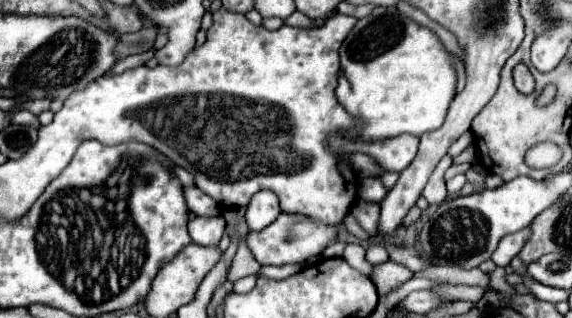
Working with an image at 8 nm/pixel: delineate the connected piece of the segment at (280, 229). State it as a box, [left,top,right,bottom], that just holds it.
[248,213,338,265]

